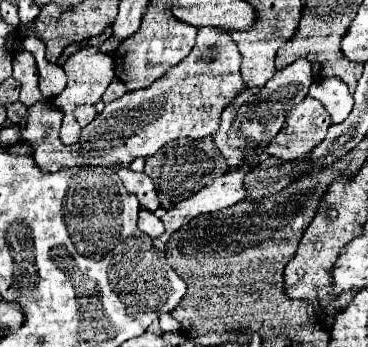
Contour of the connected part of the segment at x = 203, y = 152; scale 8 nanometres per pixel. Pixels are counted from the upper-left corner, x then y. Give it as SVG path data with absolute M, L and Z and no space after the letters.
M204 137L200 141L192 141L192 139L170 141L168 145L164 145L164 149L160 149L160 153L148 157L146 167L144 167L144 173L156 185L156 193L164 209L172 209L178 201L194 195L196 191L210 185L216 177L224 175L226 171L228 171L226 159L216 149L212 137Z

